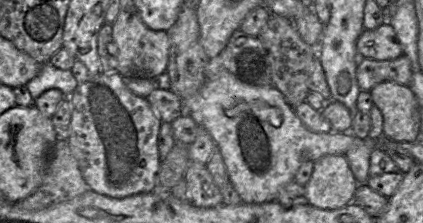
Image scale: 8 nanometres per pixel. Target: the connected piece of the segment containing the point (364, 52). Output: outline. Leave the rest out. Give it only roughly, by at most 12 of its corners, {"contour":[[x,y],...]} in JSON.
{"contour":[[388,22],[364,29],[356,42],[361,59],[384,61],[403,55]]}

